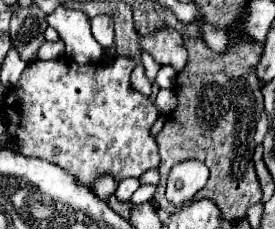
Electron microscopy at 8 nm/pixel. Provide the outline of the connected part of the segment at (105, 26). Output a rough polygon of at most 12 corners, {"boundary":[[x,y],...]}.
{"boundary":[[108,16],[90,20],[92,34],[102,48],[114,44],[112,20]]}

